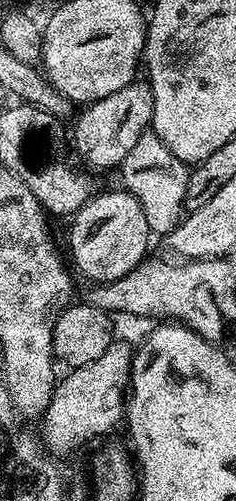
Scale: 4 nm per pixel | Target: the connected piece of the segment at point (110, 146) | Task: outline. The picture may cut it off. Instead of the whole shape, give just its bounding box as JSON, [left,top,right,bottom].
[71,80,152,171]

